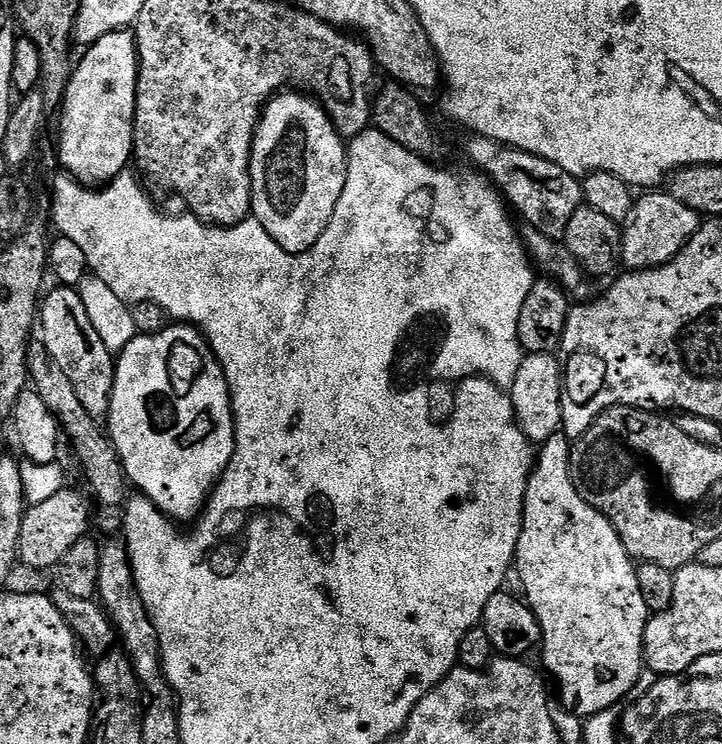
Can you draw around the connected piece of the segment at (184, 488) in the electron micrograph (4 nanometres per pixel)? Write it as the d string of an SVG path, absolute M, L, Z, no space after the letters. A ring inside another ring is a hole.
M173 323L165 326L160 332L137 334L135 338L119 353L115 361L116 377L112 383L112 397L108 403L106 413L106 431L108 438L120 455L120 465L124 468L125 477L130 481L131 487L141 496L145 496L155 508L159 508L165 516L173 521L180 520L195 521L201 515L210 493L216 487L218 481L223 477L224 471L228 469L228 463L232 461L232 455L236 449L236 426L232 423L231 397L228 395L228 383L220 365L216 363L211 351L206 347L206 341L195 327Z

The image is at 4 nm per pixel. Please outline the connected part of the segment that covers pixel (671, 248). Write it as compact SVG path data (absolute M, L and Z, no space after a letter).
M648 190L641 196L644 197L633 203L632 213L623 225L620 238L620 260L628 263L627 267L632 270L669 264L688 245L702 223L700 213L682 206L682 202L678 202L678 198L671 196L667 190Z

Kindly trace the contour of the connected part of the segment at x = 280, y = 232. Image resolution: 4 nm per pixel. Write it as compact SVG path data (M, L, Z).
M284 90L272 97L262 109L254 128L252 156L248 160L252 183L251 215L287 252L309 252L322 238L326 226L336 212L338 198L348 177L348 153L332 119L317 100L299 90Z

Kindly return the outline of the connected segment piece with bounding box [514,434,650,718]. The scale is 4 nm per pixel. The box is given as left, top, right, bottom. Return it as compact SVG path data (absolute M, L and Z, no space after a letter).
M563 434L550 437L539 449L532 476L528 479L524 495L524 529L516 547L514 568L517 573L520 571L526 603L543 632L547 675L560 683L560 696L565 706L583 718L615 709L615 704L640 680L644 632L648 629L650 611L635 567L612 523L578 494L572 481L568 437Z

